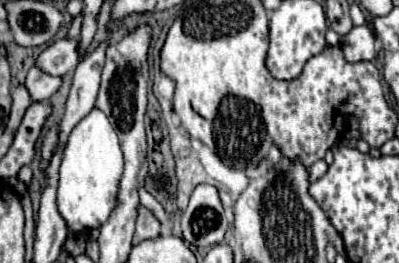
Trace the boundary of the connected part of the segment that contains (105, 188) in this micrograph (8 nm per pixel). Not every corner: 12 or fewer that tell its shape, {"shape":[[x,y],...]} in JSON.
{"shape":[[94,108],[68,136],[58,210],[72,232],[116,208],[122,150]]}

